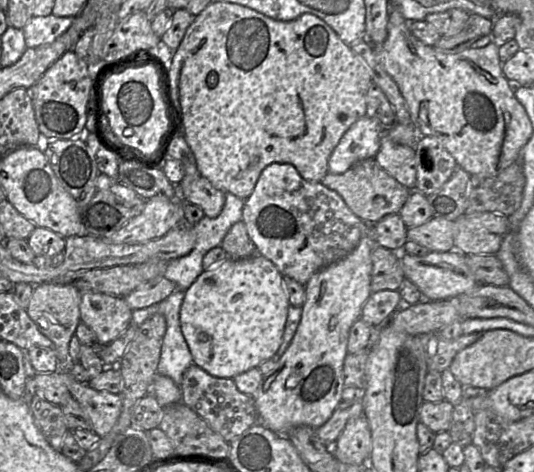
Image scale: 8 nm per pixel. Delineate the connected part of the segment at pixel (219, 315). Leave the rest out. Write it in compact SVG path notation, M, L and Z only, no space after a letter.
M260 254L245 259L227 259L216 267L204 270L184 291L180 309L182 334L192 355L193 364L217 378L234 378L273 357L284 334L290 302L277 267Z

